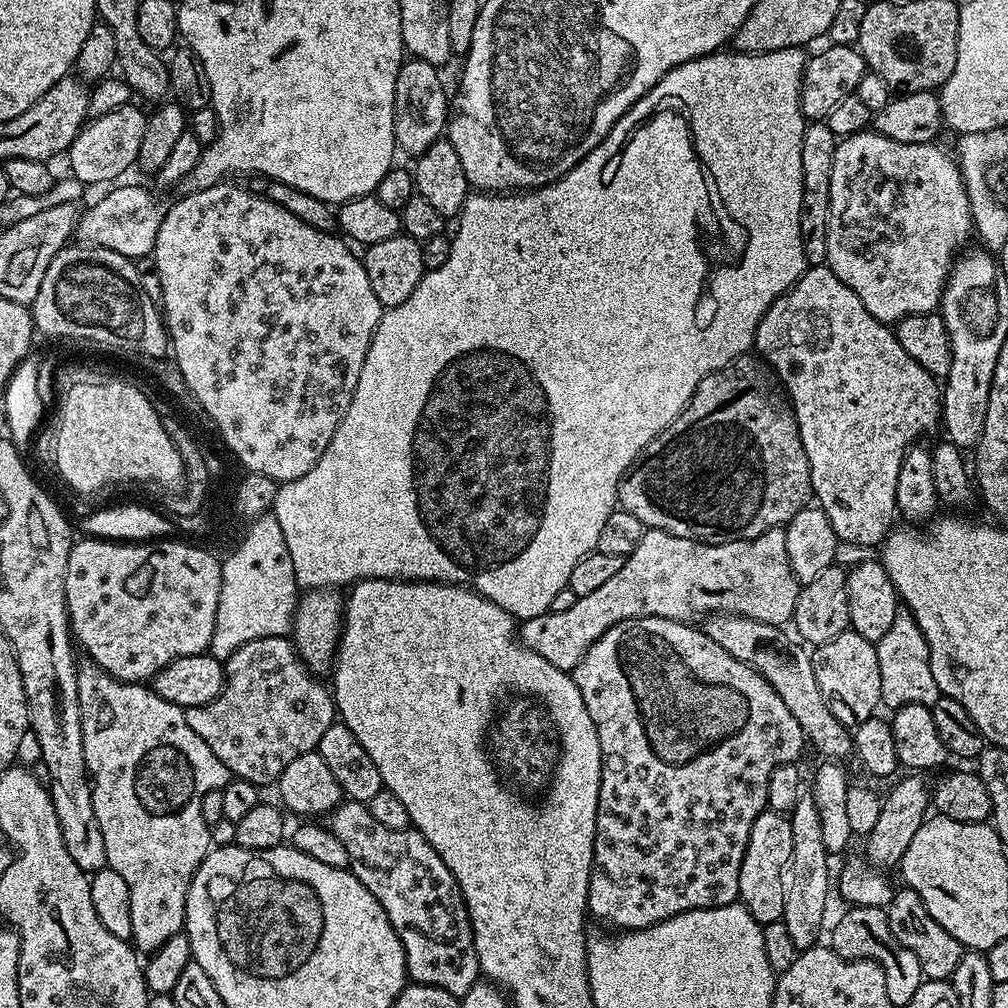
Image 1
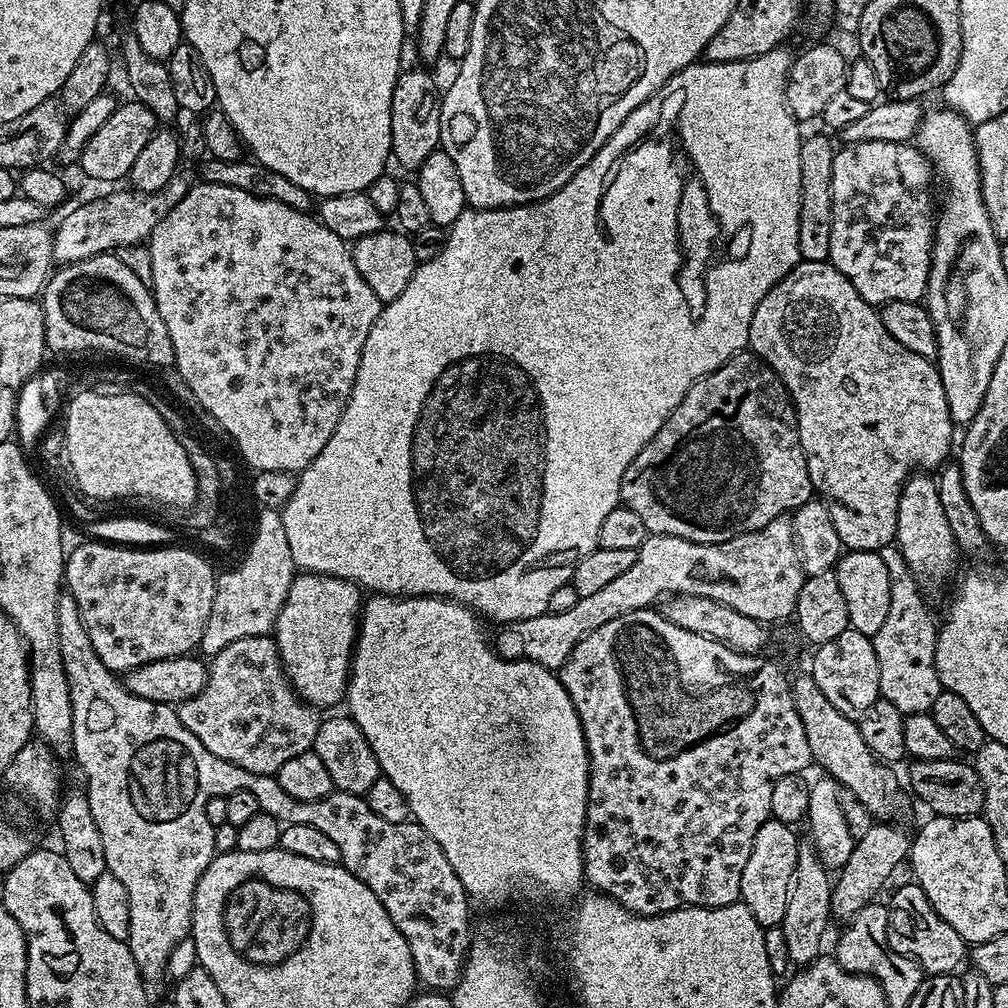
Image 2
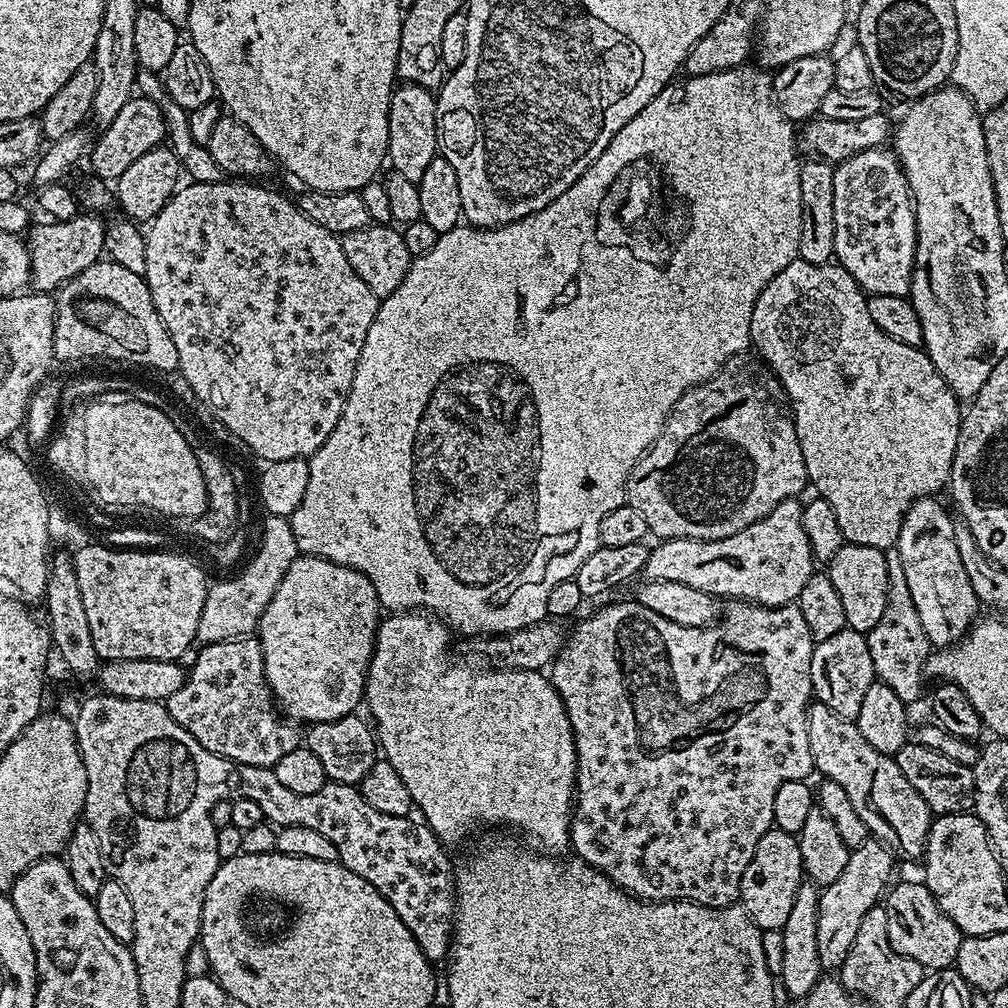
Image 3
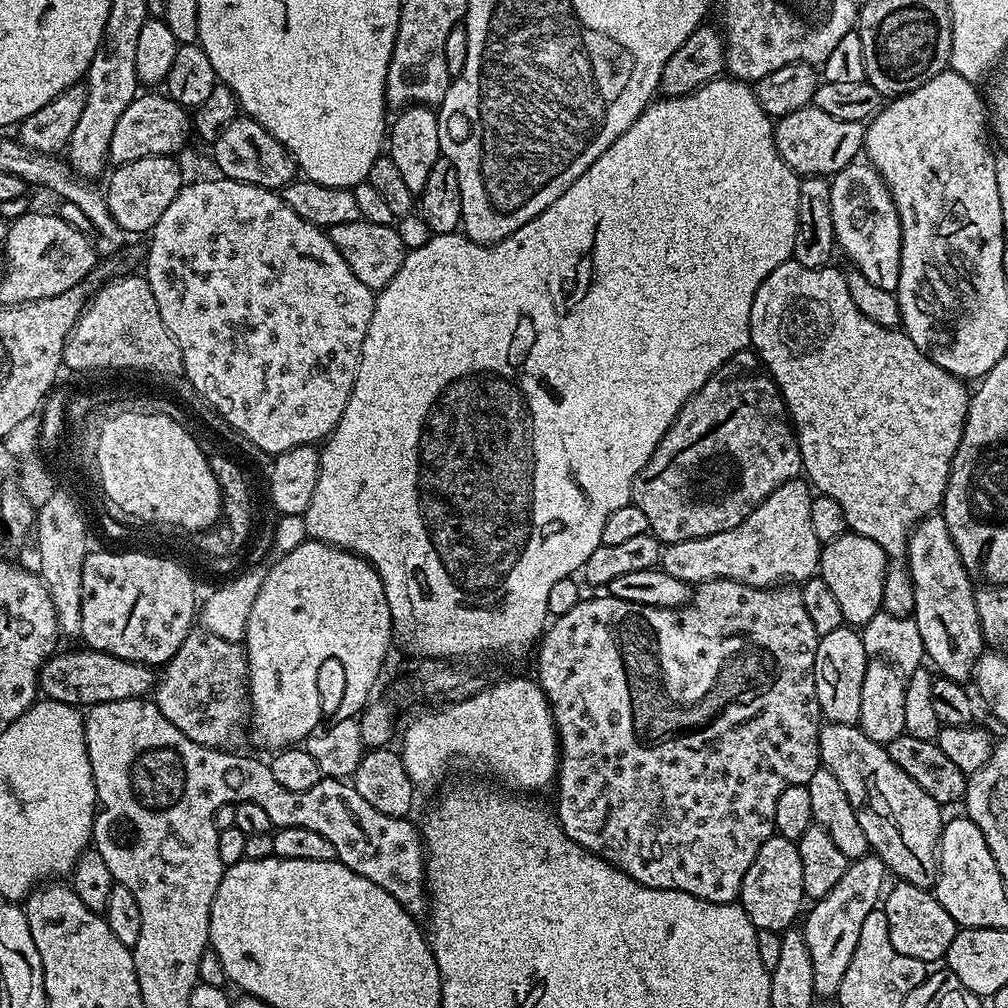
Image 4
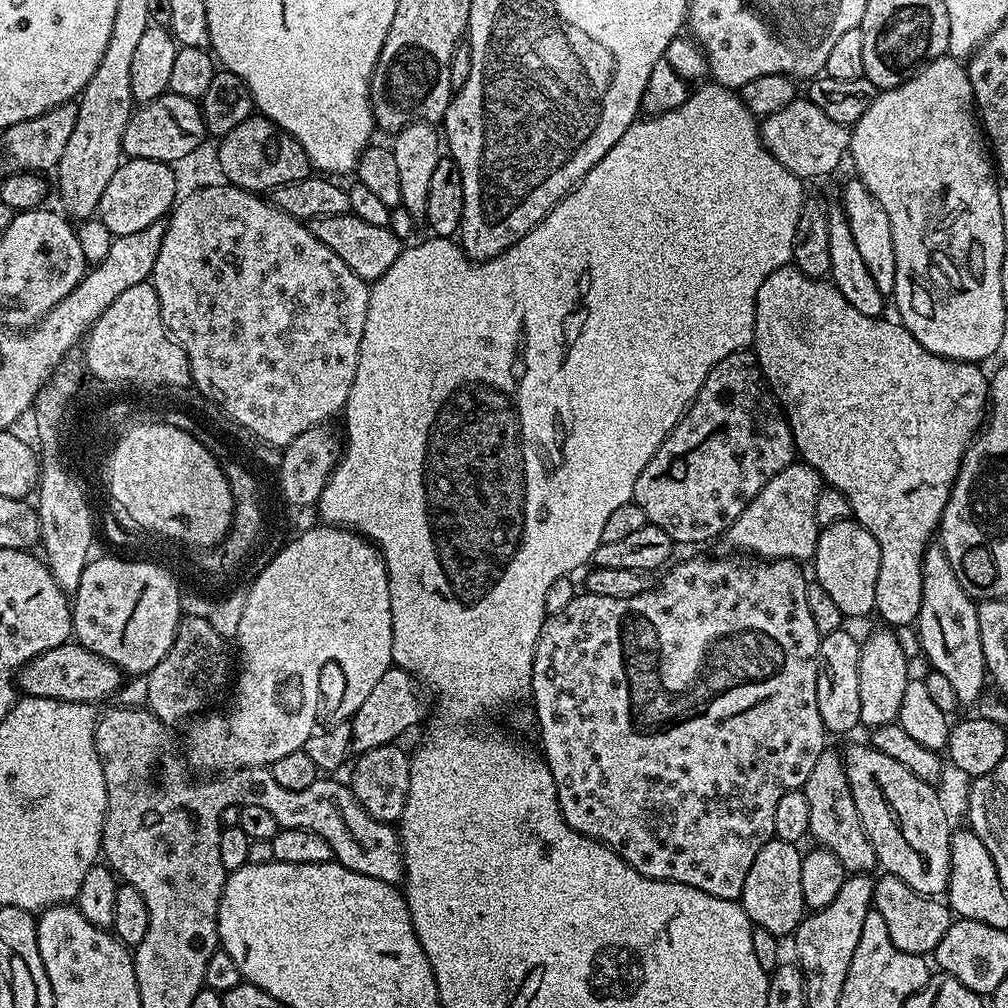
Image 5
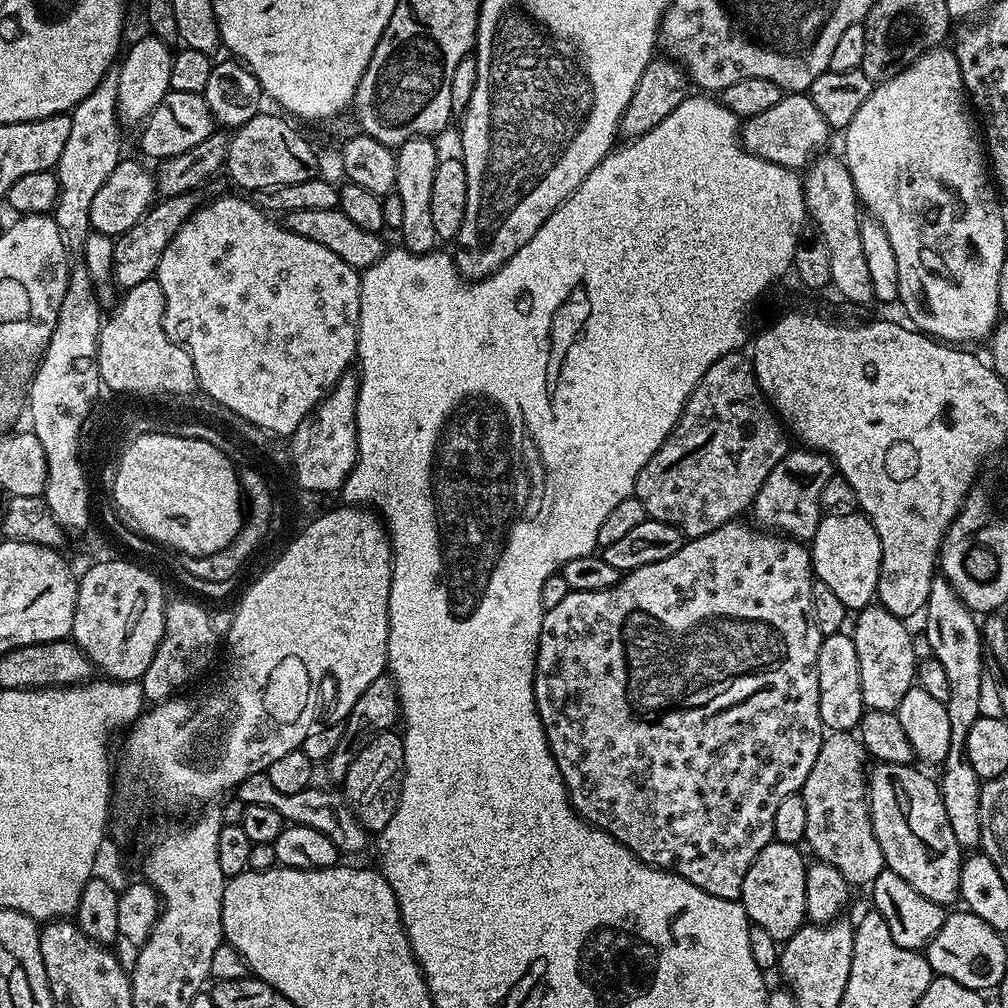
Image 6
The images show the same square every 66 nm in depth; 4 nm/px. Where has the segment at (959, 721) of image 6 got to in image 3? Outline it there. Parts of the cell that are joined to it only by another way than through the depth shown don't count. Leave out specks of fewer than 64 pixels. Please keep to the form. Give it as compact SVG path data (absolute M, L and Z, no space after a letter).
M924 496L913 502L904 512L902 530L894 549L900 556L920 623L931 645L936 648L959 643L975 623L978 616L976 612L980 610L979 600L962 566L955 541L957 521L953 513L949 512L932 496Z

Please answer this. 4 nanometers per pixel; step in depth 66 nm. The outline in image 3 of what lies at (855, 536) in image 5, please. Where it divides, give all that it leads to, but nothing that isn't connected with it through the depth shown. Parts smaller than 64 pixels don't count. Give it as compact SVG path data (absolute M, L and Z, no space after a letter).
M845 542L838 554L834 554L834 558L827 561L826 571L830 582L834 582L834 590L838 590L848 627L865 634L872 631L881 620L887 604L888 567L885 553L874 546Z

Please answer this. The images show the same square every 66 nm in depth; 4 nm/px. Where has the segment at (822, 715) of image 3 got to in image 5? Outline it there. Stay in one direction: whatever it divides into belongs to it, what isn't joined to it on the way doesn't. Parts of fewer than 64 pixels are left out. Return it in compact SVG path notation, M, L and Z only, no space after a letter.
M854 744L843 751L844 772L876 772L880 784L884 786L894 808L898 810L902 822L914 822L916 828L908 828L908 824L902 824L904 834L914 836L910 844L916 846L928 858L928 866L930 866L930 874L899 874L897 878L906 882L920 896L941 897L947 891L949 884L952 852L946 852L946 850L952 850L954 830L950 826L950 820L942 800L936 792L938 790L928 783L922 786L920 781L916 782L912 778L910 772L906 774L906 766L899 765L894 758L887 757L886 754L882 754L870 744L864 744Z

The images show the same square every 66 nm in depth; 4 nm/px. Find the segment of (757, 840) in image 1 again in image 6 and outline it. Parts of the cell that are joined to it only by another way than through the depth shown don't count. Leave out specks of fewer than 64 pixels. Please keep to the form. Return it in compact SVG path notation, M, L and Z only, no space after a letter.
M773 842L766 845L746 870L746 878L738 897L749 921L755 927L766 930L766 934L770 934L770 938L778 942L789 940L806 923L806 859L804 860L805 853L800 853L800 850L795 844Z

